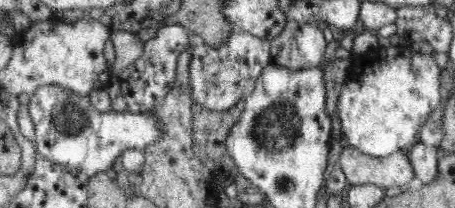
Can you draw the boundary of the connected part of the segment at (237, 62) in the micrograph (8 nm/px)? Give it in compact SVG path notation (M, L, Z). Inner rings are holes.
M234 27L228 40L220 46L208 46L202 41L194 43L187 68L187 94L191 102L208 110L223 111L249 97L254 92L258 76L270 63L269 42Z

